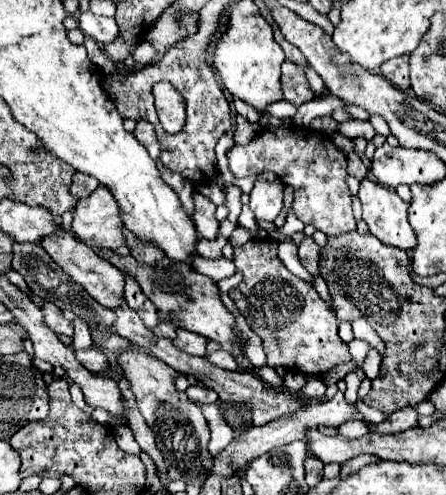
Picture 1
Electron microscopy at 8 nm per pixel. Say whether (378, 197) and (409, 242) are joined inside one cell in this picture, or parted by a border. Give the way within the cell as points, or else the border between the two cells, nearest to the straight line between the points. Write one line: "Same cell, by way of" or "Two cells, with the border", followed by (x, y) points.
Same cell, by way of (388, 210), (395, 239)

